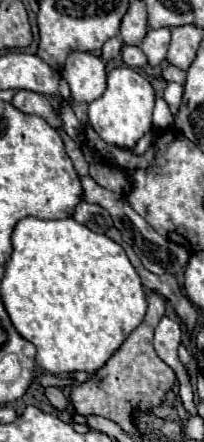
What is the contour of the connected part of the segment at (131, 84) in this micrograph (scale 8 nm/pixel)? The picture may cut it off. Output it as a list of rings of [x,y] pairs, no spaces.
[[[122,65],[114,67],[108,73],[108,87],[102,97],[90,103],[88,121],[106,143],[124,149],[134,149],[138,139],[152,129],[152,111],[154,111],[154,87],[136,69]]]

